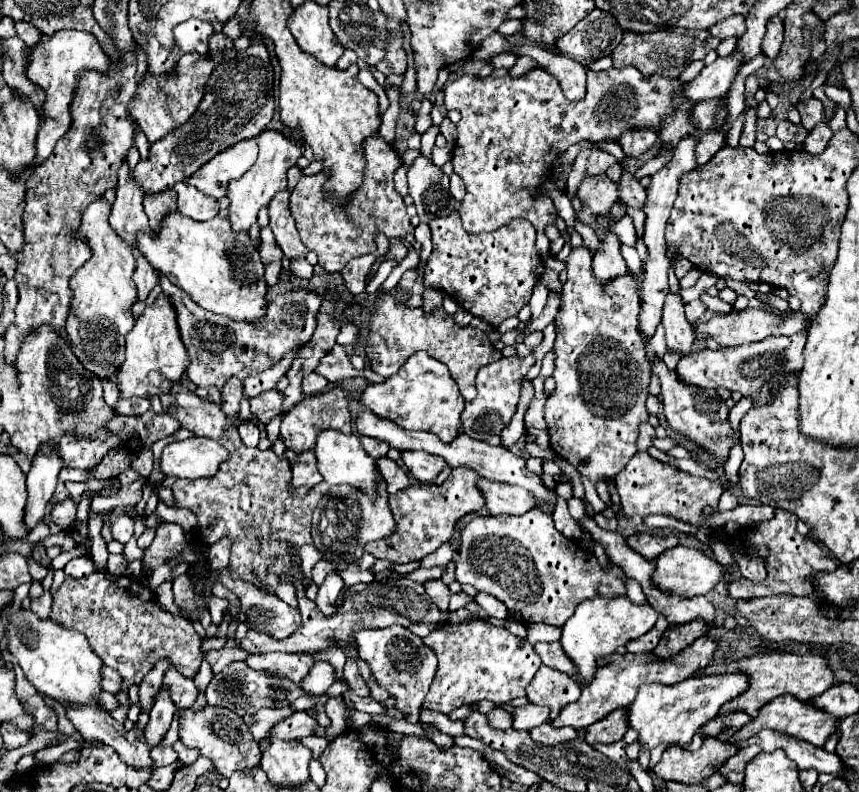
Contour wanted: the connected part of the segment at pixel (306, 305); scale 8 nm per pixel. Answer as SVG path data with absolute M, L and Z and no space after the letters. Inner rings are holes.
M161 276L159 284L161 284L163 292L171 298L171 302L177 310L181 340L187 346L189 356L191 356L189 378L197 386L219 386L221 388L225 384L225 380L231 376L245 380L249 375L275 366L275 362L279 362L289 350L309 342L309 338L315 330L317 312L321 306L321 296L317 292L287 290L287 292L277 294L273 300L269 300L267 322L259 322L259 326L247 326L245 322L231 322L223 316L203 310L189 298L187 292L179 290L165 276ZM209 374L217 374L217 376L209 376Z

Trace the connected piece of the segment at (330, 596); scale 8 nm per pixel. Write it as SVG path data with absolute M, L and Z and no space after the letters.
M337 572L327 574L327 578L323 580L323 584L319 586L319 594L317 594L317 600L315 600L317 608L323 610L323 614L329 616L329 614L335 614L337 612L335 602L337 602L337 596L339 596L341 588L343 588L341 576Z

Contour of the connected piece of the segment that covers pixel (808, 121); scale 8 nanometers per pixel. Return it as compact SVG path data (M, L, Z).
M811 98L811 100L797 100L797 110L801 114L801 122L803 122L803 128L805 130L811 130L817 122L823 120L823 104L817 100L817 98Z

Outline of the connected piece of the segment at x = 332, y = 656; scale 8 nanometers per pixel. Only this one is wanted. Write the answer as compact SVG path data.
M332 647L329 649L315 652L312 654L315 662L318 660L327 660L335 669L336 681L345 680L344 677L344 665L346 662L346 656L342 650Z

